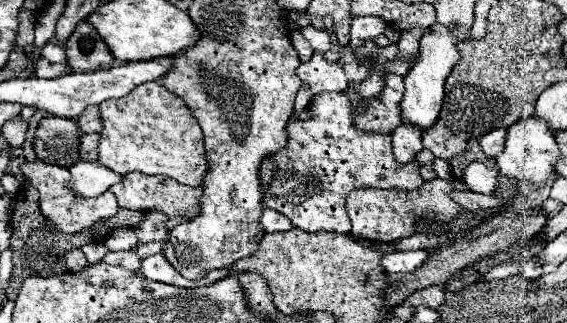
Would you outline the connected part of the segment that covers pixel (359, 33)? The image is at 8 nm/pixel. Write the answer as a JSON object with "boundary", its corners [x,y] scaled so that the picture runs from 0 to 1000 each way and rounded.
{"boundary":[[[661,50],[626,56],[623,62],[623,80],[619,80],[619,130],[616,130],[616,149],[630,149],[644,124],[658,124],[658,118],[672,111],[679,99],[679,80],[683,80],[679,62],[668,62]]]}

